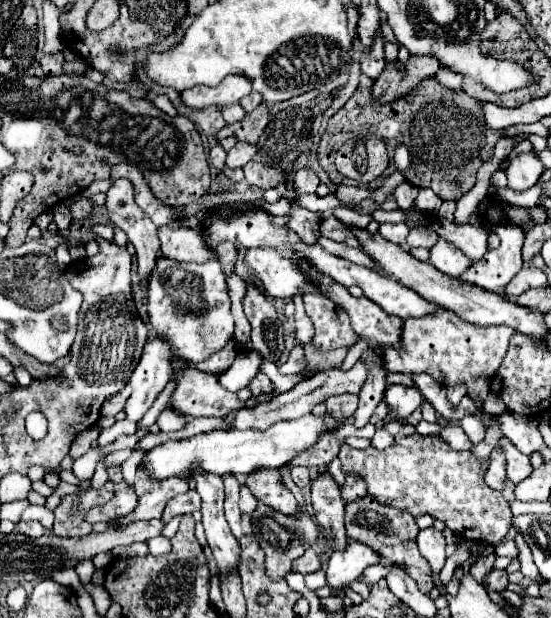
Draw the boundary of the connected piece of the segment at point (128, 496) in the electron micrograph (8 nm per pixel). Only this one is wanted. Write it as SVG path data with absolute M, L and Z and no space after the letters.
M117 466L117 468L109 468L107 474L109 474L109 482L115 484L115 496L113 496L107 504L103 504L103 506L93 506L93 508L87 512L85 520L91 522L91 524L95 524L95 522L99 522L99 520L103 520L103 522L117 520L117 518L129 514L129 512L135 508L135 504L137 504L135 490L125 484L125 480L123 480L123 476L121 476L121 468L119 468L119 466Z

